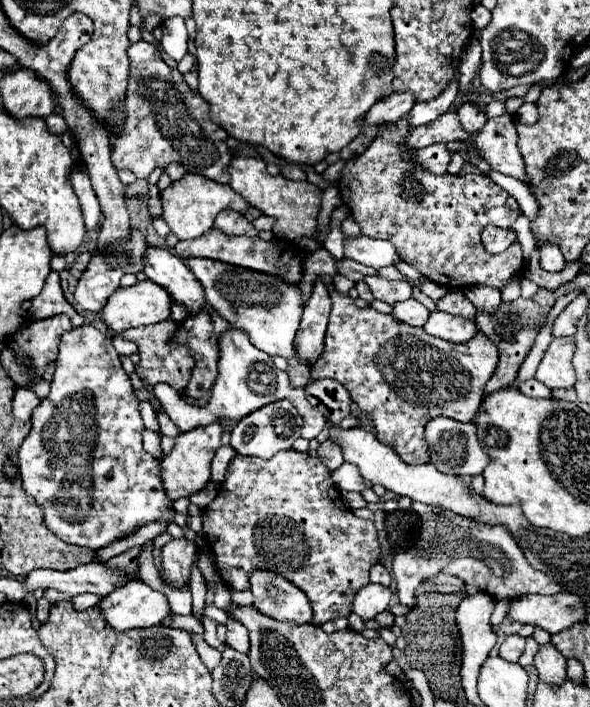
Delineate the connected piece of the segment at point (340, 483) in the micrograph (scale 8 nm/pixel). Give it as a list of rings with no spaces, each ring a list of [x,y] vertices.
[[[343,463],[337,471],[331,473],[331,479],[341,491],[363,491],[365,489],[365,481],[359,475],[359,469],[351,463]]]

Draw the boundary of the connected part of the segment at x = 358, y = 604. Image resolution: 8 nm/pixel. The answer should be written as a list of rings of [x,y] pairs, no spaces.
[[[369,583],[367,587],[363,587],[355,595],[355,599],[353,599],[353,613],[357,613],[363,621],[369,621],[377,613],[381,613],[381,611],[385,611],[389,607],[391,595],[393,593],[391,593],[389,587]]]

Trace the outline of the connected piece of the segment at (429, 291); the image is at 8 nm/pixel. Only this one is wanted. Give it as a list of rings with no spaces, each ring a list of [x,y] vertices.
[[[426,280],[420,286],[420,290],[434,301],[438,301],[447,293],[445,286],[439,285],[430,280]]]

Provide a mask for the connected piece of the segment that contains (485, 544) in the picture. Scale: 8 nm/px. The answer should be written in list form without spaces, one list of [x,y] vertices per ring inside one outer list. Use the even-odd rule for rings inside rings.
[[[417,501],[411,505],[419,505],[415,511],[421,515],[423,527],[419,531],[417,543],[409,551],[395,553],[393,557],[393,575],[397,581],[397,597],[401,605],[413,609],[415,589],[419,587],[421,579],[435,577],[443,569],[447,569],[451,575],[461,577],[467,585],[477,585],[497,601],[513,601],[529,593],[553,595],[561,591],[559,583],[527,563],[523,551],[517,547],[515,539],[505,527],[487,527],[485,523],[475,523],[467,517]]]

